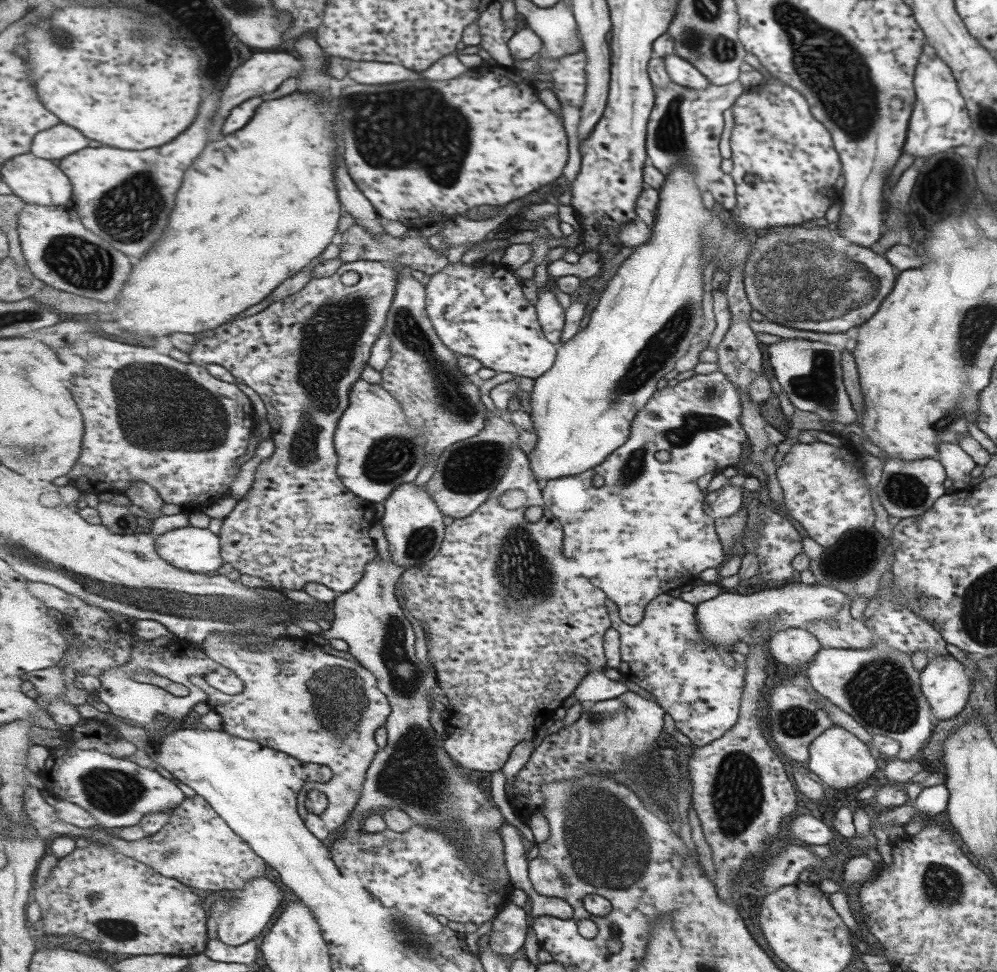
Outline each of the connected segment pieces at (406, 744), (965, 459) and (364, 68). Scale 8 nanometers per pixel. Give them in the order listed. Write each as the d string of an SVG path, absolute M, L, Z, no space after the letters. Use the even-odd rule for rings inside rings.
M378 556L367 565L365 576L357 586L349 592L341 593L336 598L333 603L336 617L331 622L331 628L323 631L325 639L340 638L348 643L347 651L376 676L378 688L387 696L392 707L392 714L386 723L388 743L377 753L377 757L371 763L362 797L353 811L353 820L363 823L365 817L377 812L377 808L404 810L417 822L417 825L443 828L447 836L457 840L459 848L465 854L463 858L467 864L476 864L476 861L478 864L492 864L493 854L486 845L486 839L492 832L500 832L500 829L506 825L505 816L503 812L496 810L497 807L493 806L493 802L487 798L483 788L475 786L469 780L466 769L449 756L445 750L443 738L437 735L431 722L431 690L438 687L438 674L435 671L429 672L429 668L423 666L421 660L417 658L417 648L415 648L417 636L415 636L413 624L403 614L403 608L395 596L397 582L405 571L405 567ZM468 844L472 844L471 850L467 848Z
M939 443L935 458L951 480L953 491L968 488L974 482L969 478L969 472L975 468L976 462L958 444Z
M356 61L350 64L349 76L359 84L391 84L405 80L417 80L421 73L402 64L377 61Z

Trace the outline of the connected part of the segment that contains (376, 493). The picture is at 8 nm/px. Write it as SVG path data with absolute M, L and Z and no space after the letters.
M359 379L354 384L350 394L350 407L341 417L334 439L339 455L338 473L342 478L341 482L357 496L374 504L384 503L397 487L413 482L425 466L427 439L408 421L401 402L379 383L370 384L367 380Z

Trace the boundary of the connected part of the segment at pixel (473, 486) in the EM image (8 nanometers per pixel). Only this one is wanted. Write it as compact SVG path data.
M505 415L487 420L486 427L473 438L446 448L437 460L436 471L425 484L445 516L464 519L482 507L498 487L512 460L512 448L521 440L520 429Z

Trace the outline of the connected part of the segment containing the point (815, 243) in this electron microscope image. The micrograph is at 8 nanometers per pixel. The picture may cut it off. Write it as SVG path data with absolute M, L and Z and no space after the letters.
M837 222L827 223L826 226L819 227L813 224L812 226L806 224L788 225L785 227L775 227L775 230L767 232L765 236L754 237L751 240L751 246L748 250L748 257L743 264L742 277L744 282L744 291L750 307L763 314L764 318L769 322L787 326L787 328L797 328L797 330L809 330L809 332L851 332L851 328L859 328L860 324L865 324L865 320L869 316L873 316L873 312L877 310L877 306L881 306L881 300L893 290L895 280L898 280L900 271L895 268L885 257L871 251L870 247L859 246L851 244L847 238L843 238L837 233Z

